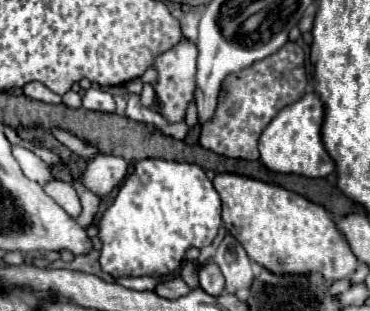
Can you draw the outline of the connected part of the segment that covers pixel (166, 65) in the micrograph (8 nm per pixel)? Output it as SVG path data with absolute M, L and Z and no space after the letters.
M180 40L176 48L156 58L156 68L158 82L154 90L160 114L168 116L168 120L182 120L196 88L196 44Z

